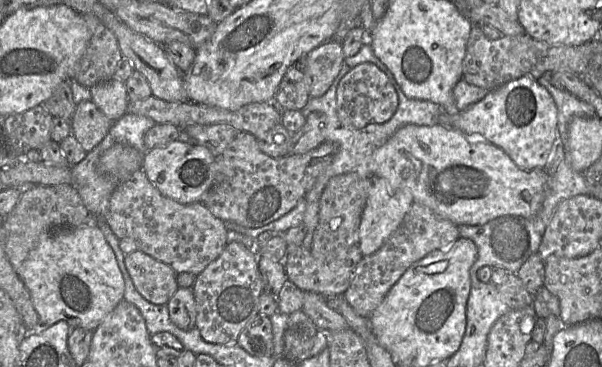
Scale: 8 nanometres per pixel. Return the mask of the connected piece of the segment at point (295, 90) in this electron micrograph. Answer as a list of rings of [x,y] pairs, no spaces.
[[[291,66],[284,74],[272,102],[276,102],[281,110],[300,111],[309,97],[304,73]]]

